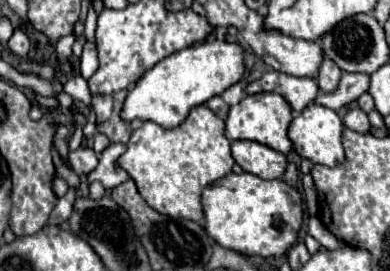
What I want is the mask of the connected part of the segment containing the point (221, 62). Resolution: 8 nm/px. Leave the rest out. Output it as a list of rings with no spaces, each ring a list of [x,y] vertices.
[[[204,41],[198,45],[190,45],[180,49],[154,67],[144,71],[144,75],[136,81],[134,89],[128,93],[120,117],[124,121],[152,121],[160,127],[176,127],[180,125],[192,107],[206,103],[210,97],[220,95],[230,85],[236,85],[244,77],[244,51],[240,45],[232,45],[228,41]]]

